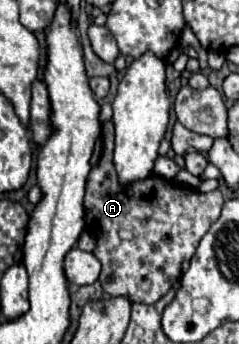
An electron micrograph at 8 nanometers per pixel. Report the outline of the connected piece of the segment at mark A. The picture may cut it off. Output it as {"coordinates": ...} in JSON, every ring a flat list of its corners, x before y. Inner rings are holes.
{"coordinates":[[103,122,101,130,103,150,99,164,91,170,85,192,85,210,87,210,87,232,97,240,97,248,93,250,95,258,101,262,103,270,99,282,109,296,127,296,131,302,155,304,167,290,173,286,181,272,181,262,189,260,197,250,199,240,205,236,209,226,219,218,223,206,221,190,213,192,197,192,185,184,175,180,167,180,163,176,151,174,145,180,131,182,127,186,119,184,117,172,113,168,113,122]]}

